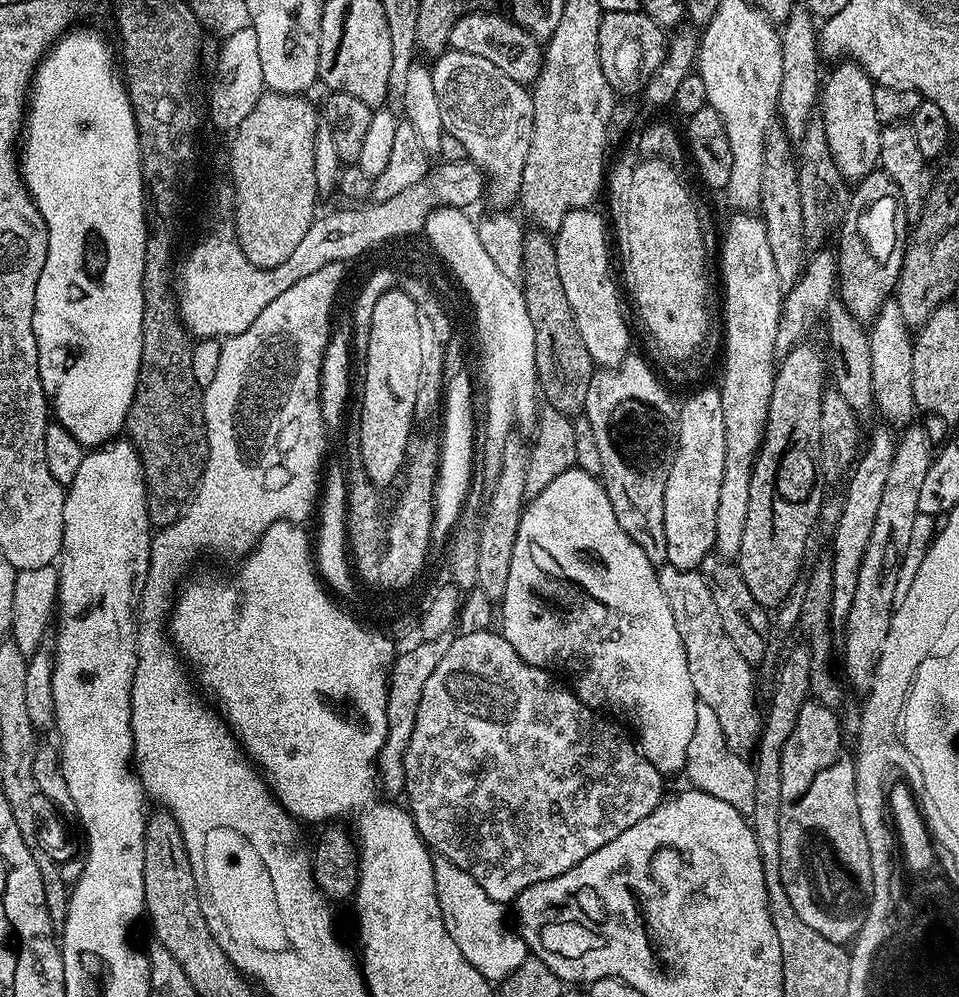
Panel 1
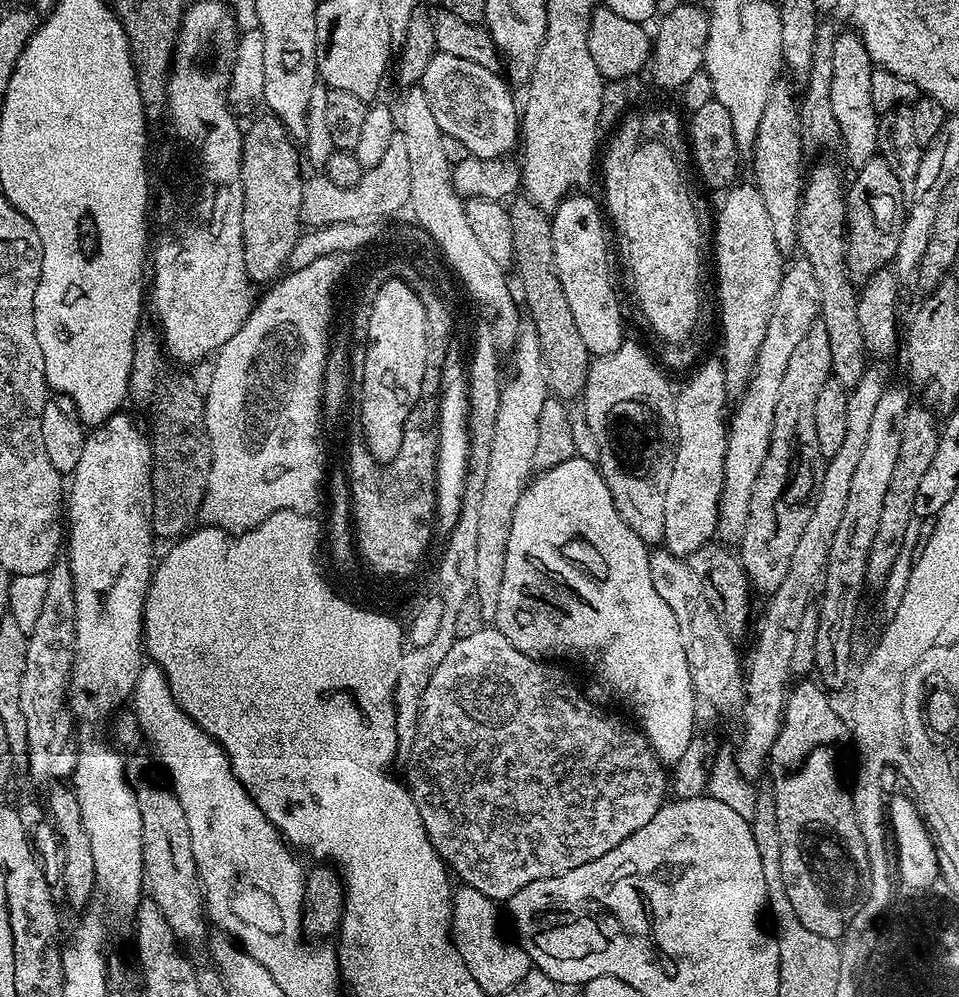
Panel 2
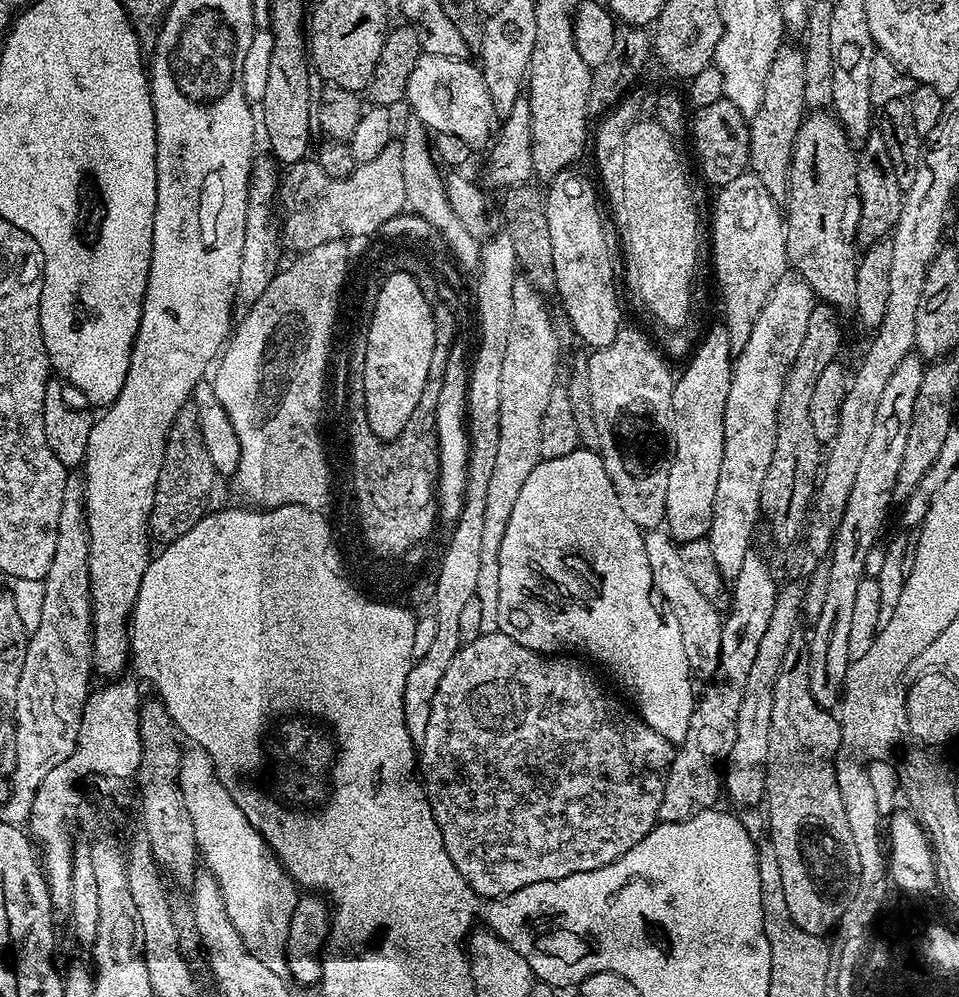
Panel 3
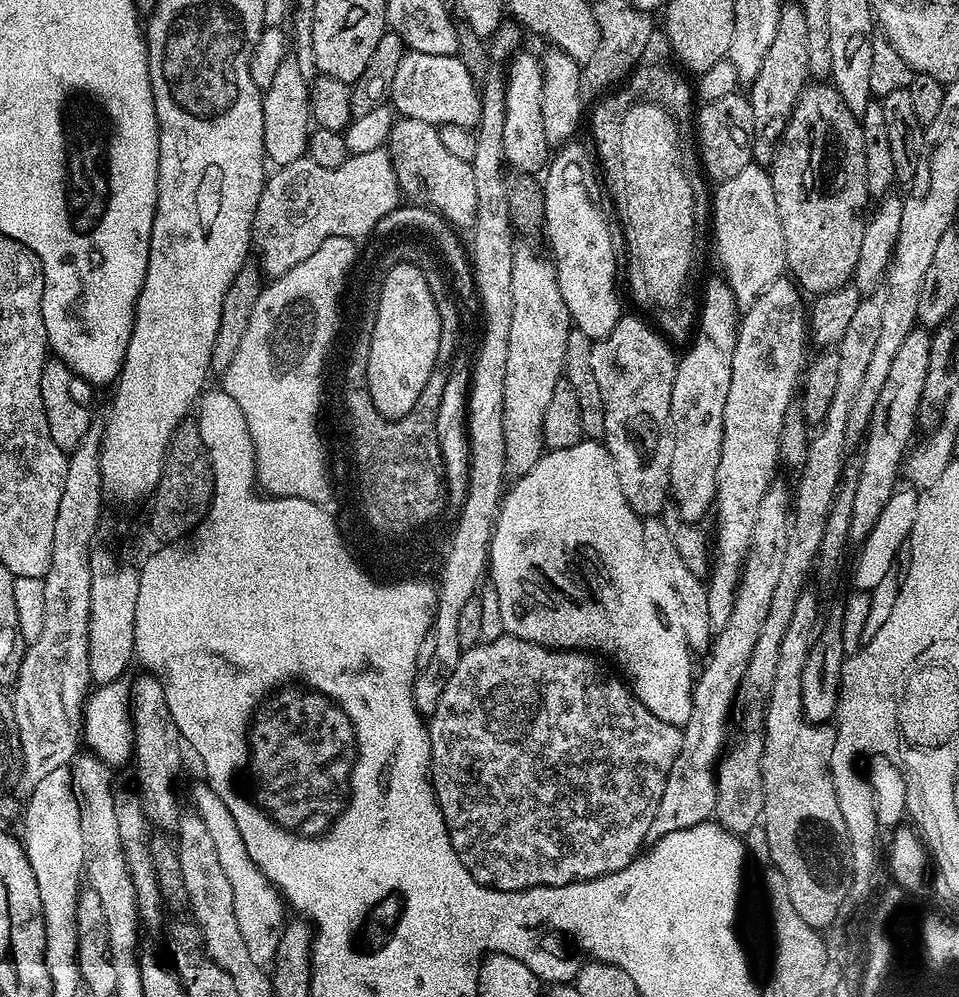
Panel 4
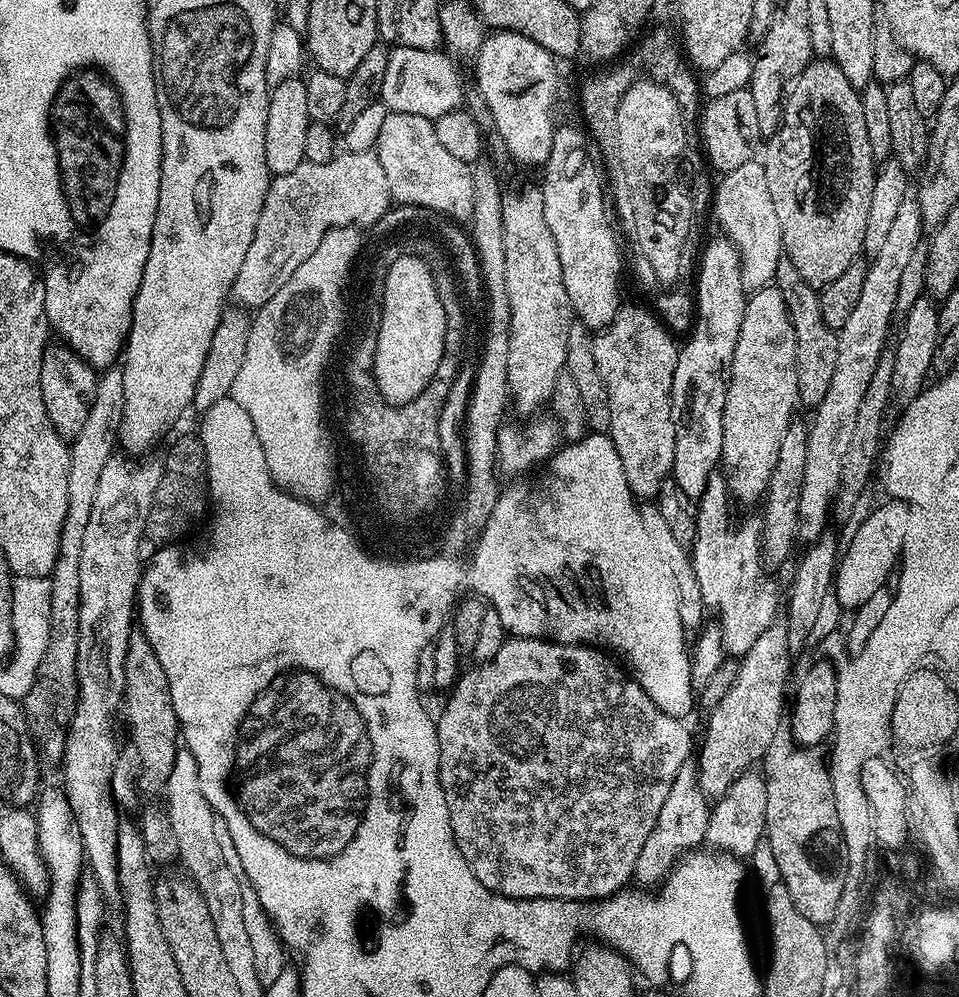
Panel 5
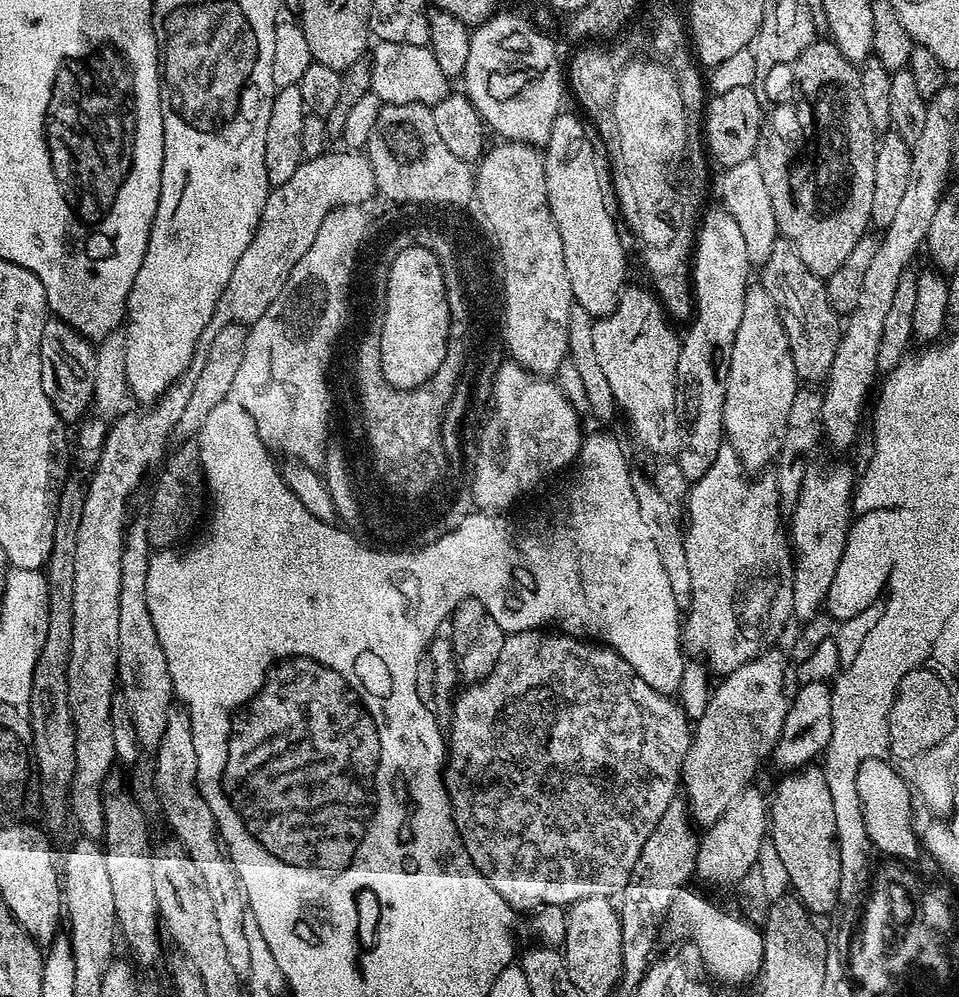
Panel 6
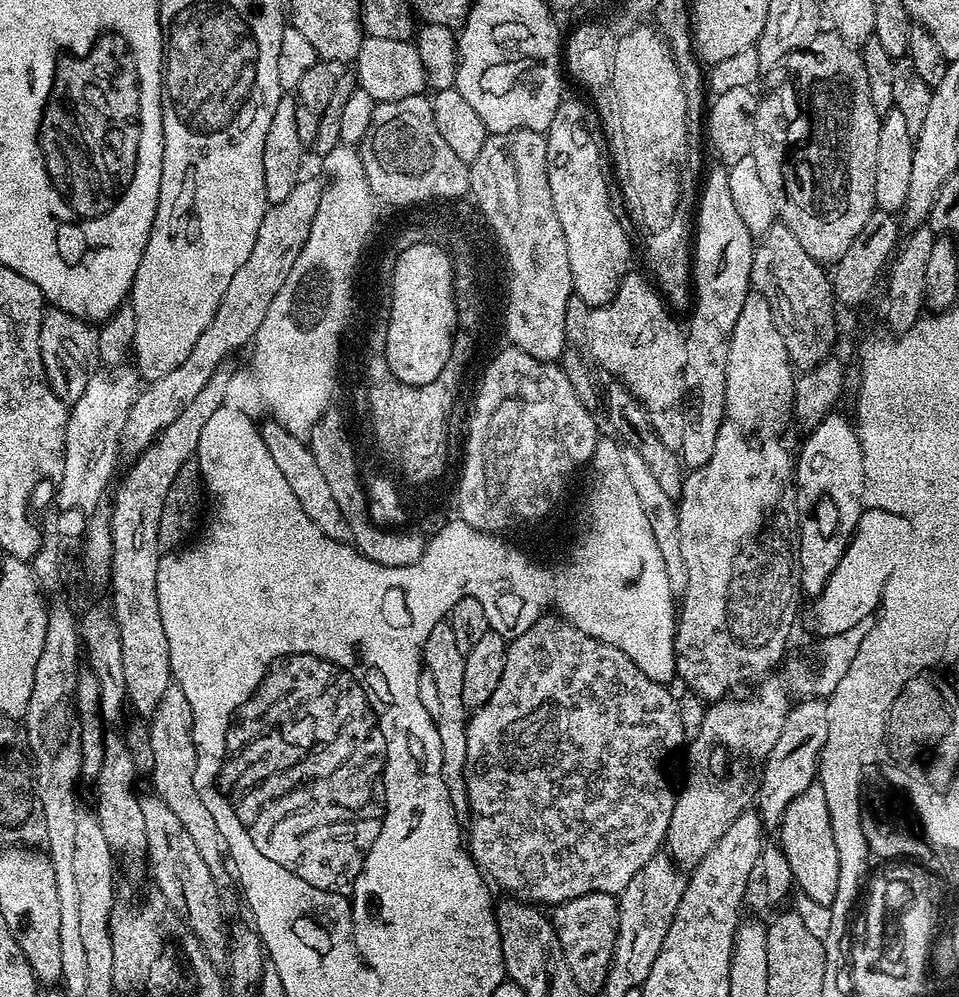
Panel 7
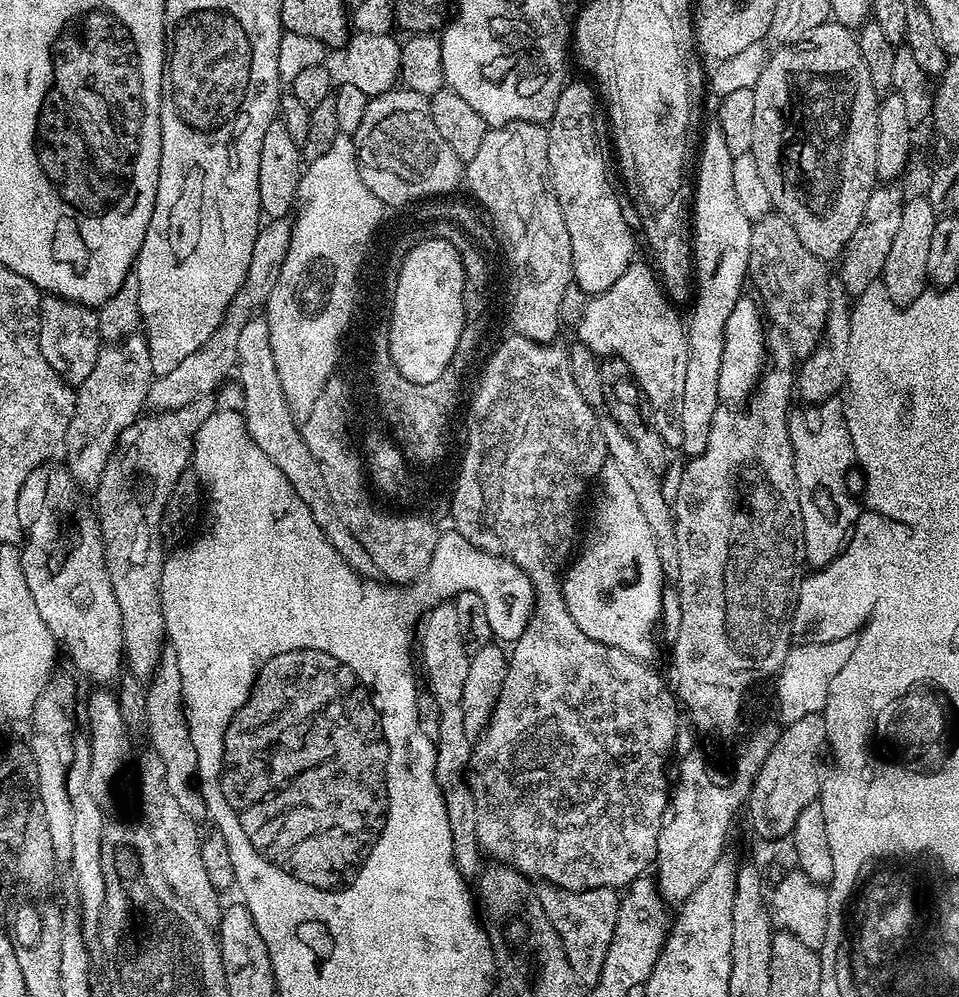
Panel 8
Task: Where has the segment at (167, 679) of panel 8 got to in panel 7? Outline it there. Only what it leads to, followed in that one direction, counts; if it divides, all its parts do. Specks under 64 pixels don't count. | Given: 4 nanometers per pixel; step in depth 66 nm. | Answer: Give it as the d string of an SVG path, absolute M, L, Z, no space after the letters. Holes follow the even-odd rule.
M175 682L166 686L166 694L162 694L162 702L158 702L158 706L152 712L148 728L154 748L154 768L150 782L156 787L153 788L155 795L160 796L166 802L166 806L174 810L174 814L178 814L178 822L186 826L186 834L190 834L194 846L198 846L198 854L202 854L202 859L210 868L210 874L214 874L216 883L221 886L227 885L229 869L226 867L226 856L222 851L218 825L214 823L210 810L206 810L202 798L198 798L198 790L194 790L196 747L192 737L190 702L186 702L186 694L182 694Z

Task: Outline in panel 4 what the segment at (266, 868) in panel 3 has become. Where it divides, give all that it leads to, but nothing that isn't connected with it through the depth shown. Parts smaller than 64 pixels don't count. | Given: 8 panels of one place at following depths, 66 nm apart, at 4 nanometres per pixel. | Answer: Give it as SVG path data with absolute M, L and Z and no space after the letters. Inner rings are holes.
M200 782L196 788L195 811L206 822L206 830L210 830L210 838L214 838L214 847L218 850L218 862L222 862L222 870L226 870L226 878L230 878L230 890L234 890L234 915L238 918L238 930L244 932L246 944L256 944L256 957L258 964L262 966L262 954L264 952L276 952L270 948L276 948L272 944L272 928L283 932L286 923L286 901L280 891L258 870L258 866L250 858L246 846L242 840L242 834L238 832L238 826L226 810L222 798L214 794L207 783Z

